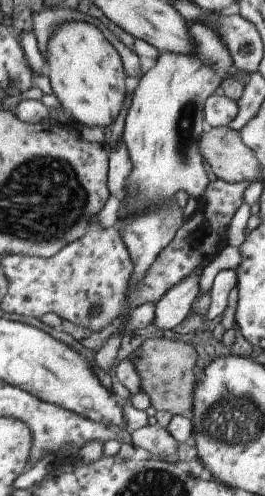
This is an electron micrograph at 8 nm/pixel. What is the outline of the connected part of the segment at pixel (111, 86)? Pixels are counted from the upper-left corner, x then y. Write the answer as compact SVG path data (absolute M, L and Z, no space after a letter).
M74 20L58 23L52 38L48 37L48 39L50 41L46 47L46 63L48 63L48 77L54 95L62 103L62 107L78 122L78 130L82 126L108 129L122 111L122 105L126 101L126 85L124 83L126 72L124 72L118 51L96 27Z

